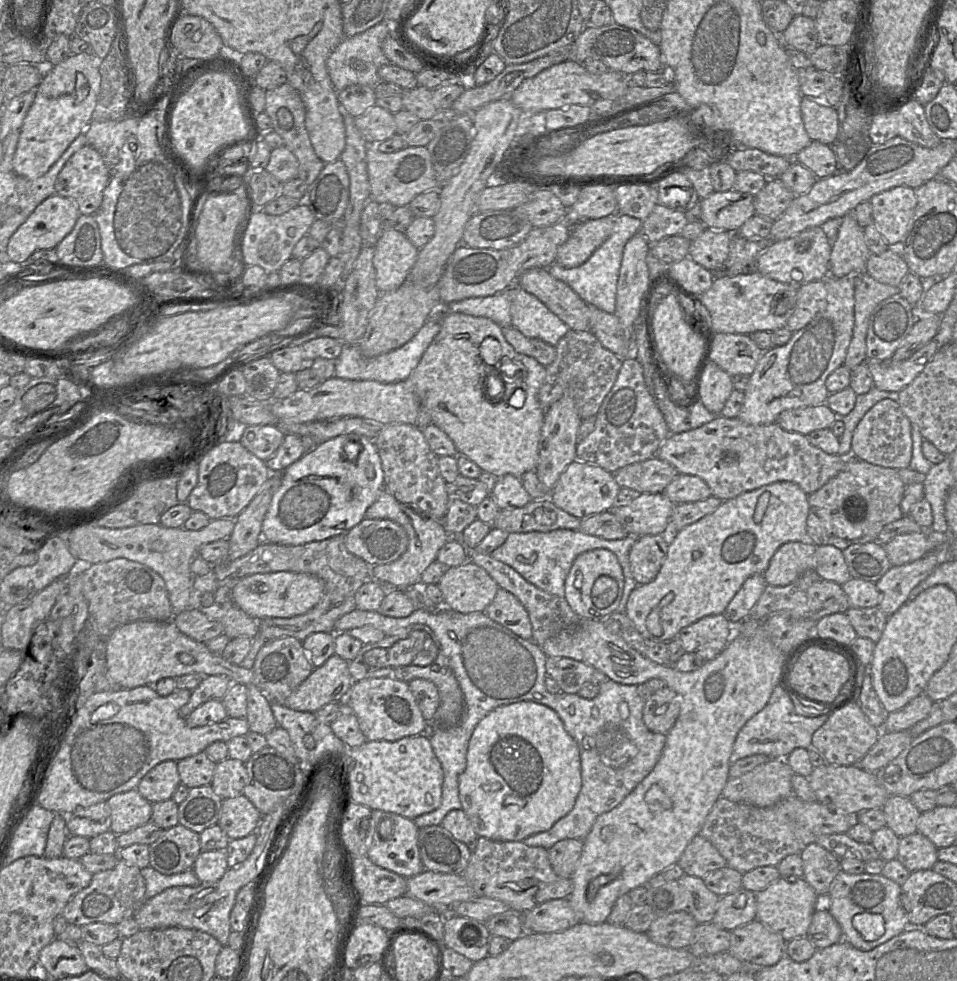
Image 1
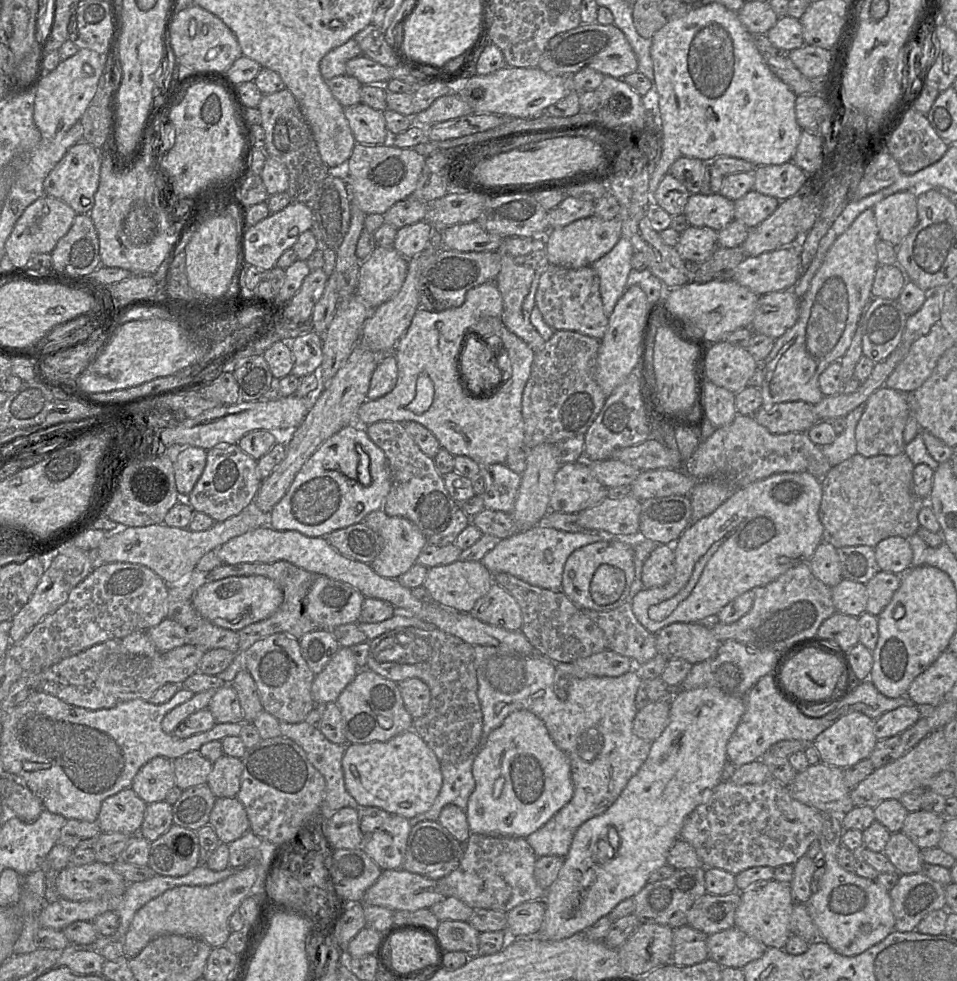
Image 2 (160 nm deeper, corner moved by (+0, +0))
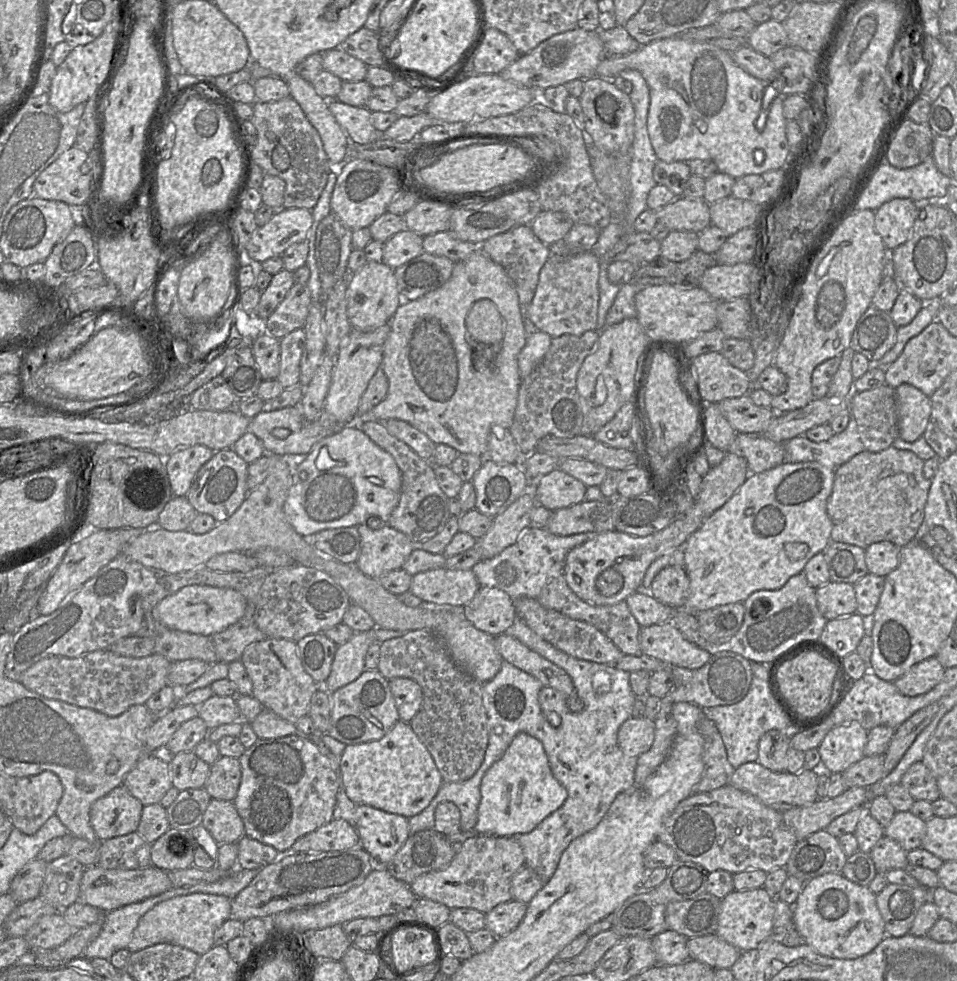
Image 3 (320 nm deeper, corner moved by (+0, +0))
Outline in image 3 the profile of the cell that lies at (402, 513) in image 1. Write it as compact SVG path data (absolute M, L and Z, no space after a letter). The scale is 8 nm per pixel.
M365 523L356 526L361 537L361 551L355 562L360 571L372 578L401 569L417 546L407 535L389 524L373 530Z

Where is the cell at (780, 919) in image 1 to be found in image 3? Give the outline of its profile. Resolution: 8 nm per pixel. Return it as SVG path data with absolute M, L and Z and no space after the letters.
M763 887L744 891L733 890L721 899L715 934L741 952L755 949L762 941L773 937L774 913L774 898Z

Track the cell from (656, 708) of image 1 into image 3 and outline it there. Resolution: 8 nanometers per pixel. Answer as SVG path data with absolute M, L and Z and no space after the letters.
M630 717L618 730L618 744L629 756L648 751L655 739L655 722L646 717Z

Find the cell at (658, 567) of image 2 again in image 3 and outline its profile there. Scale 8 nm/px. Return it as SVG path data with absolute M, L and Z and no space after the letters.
M663 568L653 579L650 594L667 606L682 607L690 596L690 580L685 568Z

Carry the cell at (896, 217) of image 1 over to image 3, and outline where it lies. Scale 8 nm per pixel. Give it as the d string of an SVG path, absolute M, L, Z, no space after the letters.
M909 198L891 199L875 210L876 231L889 251L907 241L918 214L918 203Z

